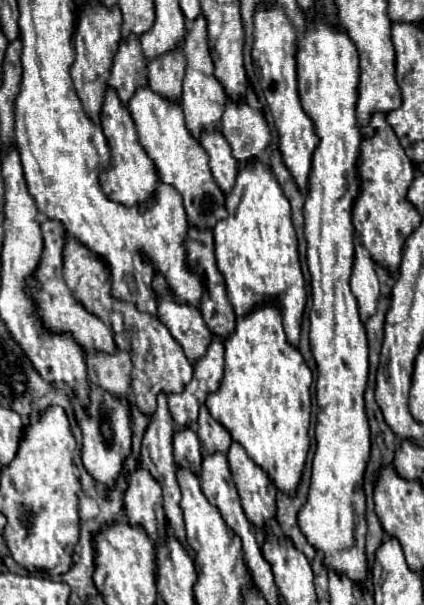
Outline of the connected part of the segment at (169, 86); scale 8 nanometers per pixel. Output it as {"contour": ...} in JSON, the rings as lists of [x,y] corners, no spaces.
{"contour":[[[181,48],[163,54],[149,62],[149,88],[159,96],[181,102],[181,88],[185,78],[185,54]]]}

